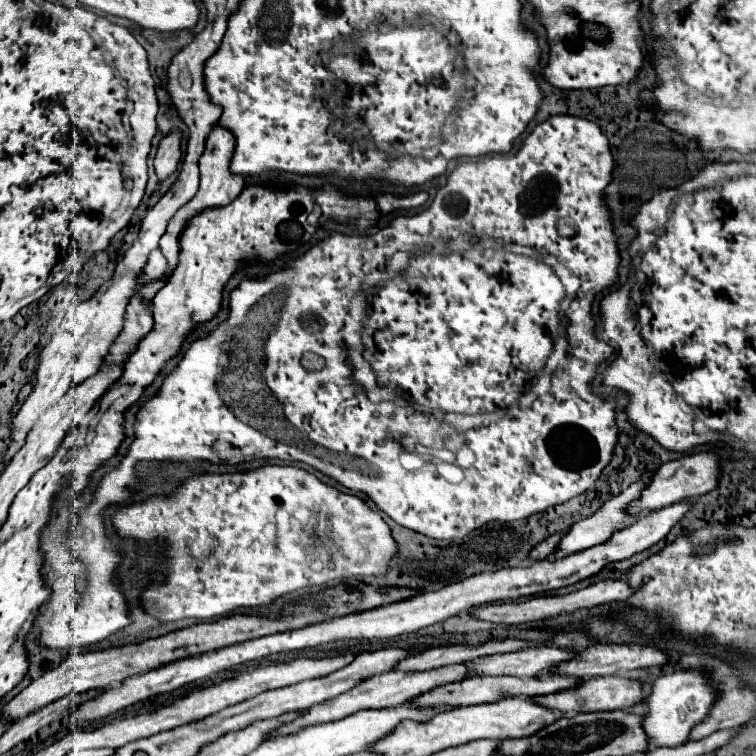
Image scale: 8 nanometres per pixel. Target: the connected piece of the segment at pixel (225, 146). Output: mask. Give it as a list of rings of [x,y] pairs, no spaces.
[[[215,124],[213,130],[209,132],[207,136],[207,142],[205,142],[205,152],[203,156],[199,158],[199,170],[201,170],[201,186],[197,190],[197,194],[193,196],[193,200],[189,200],[189,204],[181,206],[177,210],[177,216],[169,222],[169,228],[165,232],[165,236],[161,238],[161,252],[165,252],[169,264],[177,266],[177,252],[179,252],[179,234],[181,230],[185,228],[185,222],[195,216],[197,212],[205,210],[205,208],[213,208],[213,206],[225,206],[229,202],[233,202],[241,188],[245,186],[245,178],[241,174],[233,174],[231,172],[231,158],[235,154],[235,134],[227,128],[223,128],[221,124]]]

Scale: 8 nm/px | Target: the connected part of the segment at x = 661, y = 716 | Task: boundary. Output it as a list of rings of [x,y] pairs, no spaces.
[[[677,670],[657,678],[651,684],[649,692],[645,694],[647,710],[643,714],[643,724],[641,724],[647,734],[649,750],[659,746],[683,744],[687,740],[689,728],[693,728],[693,724],[701,722],[707,716],[709,708],[713,706],[713,700],[715,700],[715,692],[701,670]]]

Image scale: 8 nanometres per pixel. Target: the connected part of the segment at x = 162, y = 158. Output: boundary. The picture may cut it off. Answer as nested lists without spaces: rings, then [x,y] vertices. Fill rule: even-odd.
[[[173,130],[161,138],[155,156],[155,170],[159,180],[165,180],[169,174],[177,170],[181,160],[181,138],[183,138],[181,130]]]

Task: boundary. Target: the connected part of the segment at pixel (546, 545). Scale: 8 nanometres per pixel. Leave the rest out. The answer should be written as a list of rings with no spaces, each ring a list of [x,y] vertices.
[[[557,534],[557,536],[551,536],[549,540],[541,542],[537,548],[533,548],[533,556],[529,556],[529,558],[539,560],[541,556],[549,556],[549,552],[553,552],[553,544],[557,544],[557,540],[561,540],[561,536],[563,536],[563,534]]]

